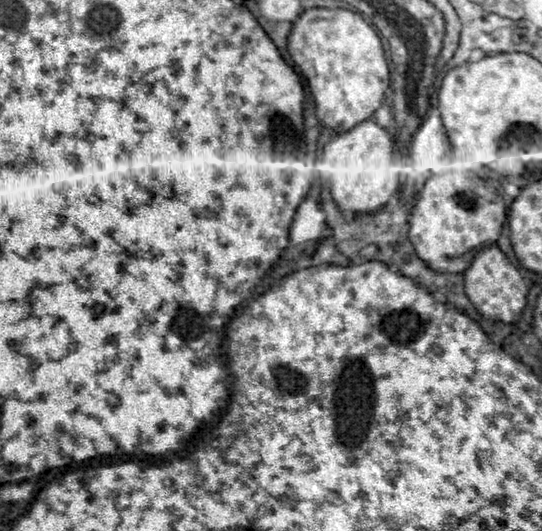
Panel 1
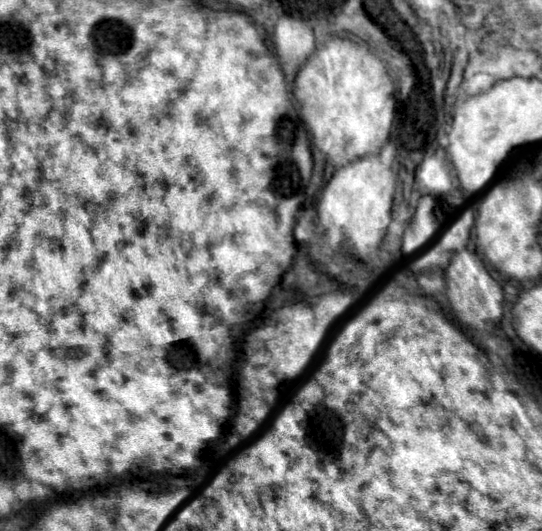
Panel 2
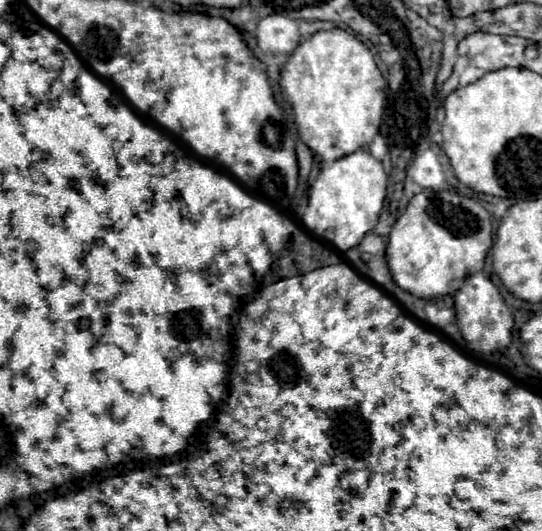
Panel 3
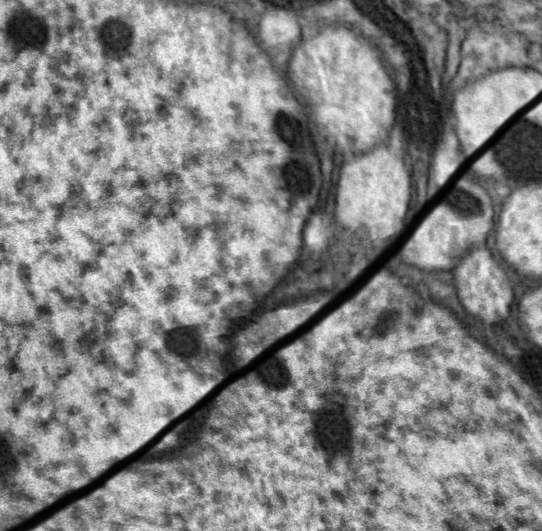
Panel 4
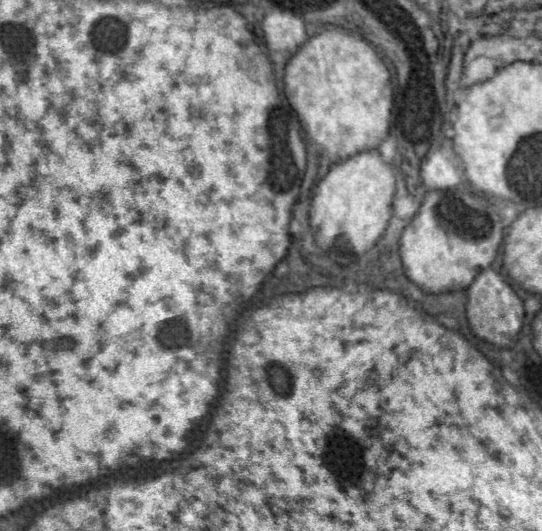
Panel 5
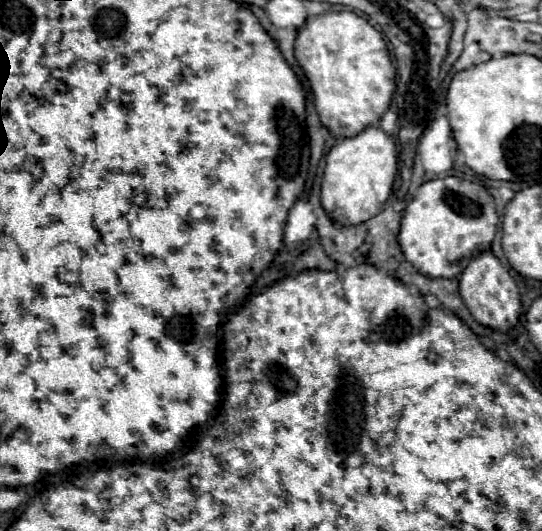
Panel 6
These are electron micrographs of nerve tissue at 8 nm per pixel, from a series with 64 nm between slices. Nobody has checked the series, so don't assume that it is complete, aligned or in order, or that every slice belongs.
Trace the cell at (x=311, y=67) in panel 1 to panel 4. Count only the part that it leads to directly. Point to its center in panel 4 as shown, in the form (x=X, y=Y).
(x=351, y=94)

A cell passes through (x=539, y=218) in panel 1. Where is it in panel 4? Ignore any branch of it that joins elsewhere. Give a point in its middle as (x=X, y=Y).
(x=535, y=220)

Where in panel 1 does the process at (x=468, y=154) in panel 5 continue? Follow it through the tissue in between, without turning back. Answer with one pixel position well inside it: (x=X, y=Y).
(x=508, y=118)

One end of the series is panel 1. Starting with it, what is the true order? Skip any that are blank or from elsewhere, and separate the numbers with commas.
1, 6, 4, 3, 2, 5

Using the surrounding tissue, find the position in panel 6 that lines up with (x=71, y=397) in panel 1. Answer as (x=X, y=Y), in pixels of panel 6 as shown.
(x=64, y=398)

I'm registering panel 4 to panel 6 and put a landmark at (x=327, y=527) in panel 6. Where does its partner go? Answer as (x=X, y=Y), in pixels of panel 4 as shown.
(x=316, y=522)

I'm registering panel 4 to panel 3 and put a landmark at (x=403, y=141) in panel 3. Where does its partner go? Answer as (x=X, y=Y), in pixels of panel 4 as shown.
(x=420, y=145)

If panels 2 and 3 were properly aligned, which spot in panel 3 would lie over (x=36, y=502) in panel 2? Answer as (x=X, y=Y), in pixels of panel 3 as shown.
(x=35, y=499)

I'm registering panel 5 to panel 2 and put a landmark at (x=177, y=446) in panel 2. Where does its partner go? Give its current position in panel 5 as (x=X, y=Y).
(x=164, y=429)

